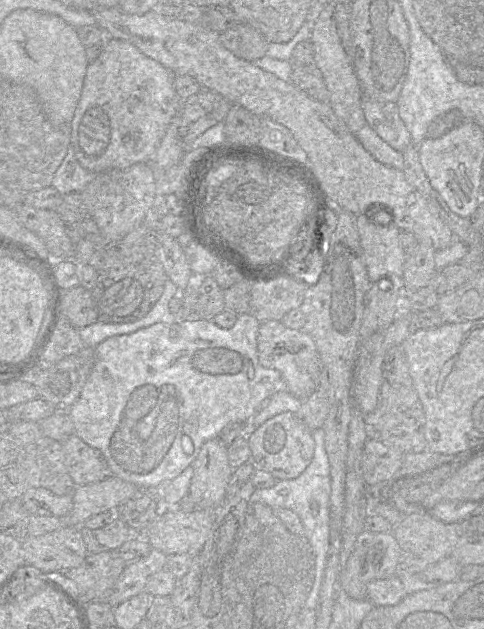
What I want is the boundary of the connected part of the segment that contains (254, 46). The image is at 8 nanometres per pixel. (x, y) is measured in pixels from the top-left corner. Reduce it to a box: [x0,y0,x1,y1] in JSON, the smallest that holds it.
[218,22,269,61]

